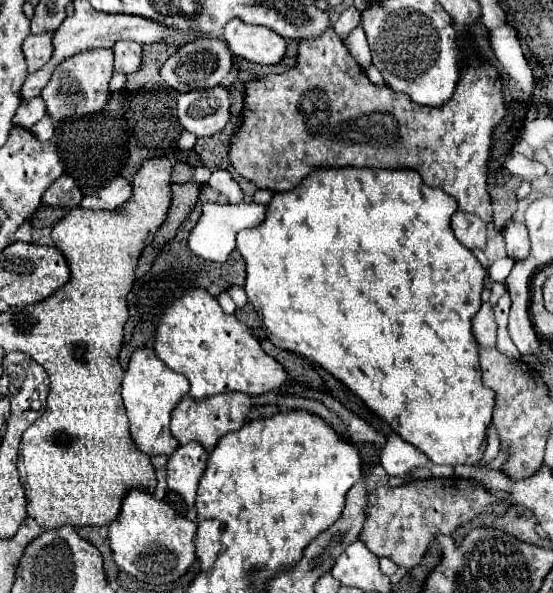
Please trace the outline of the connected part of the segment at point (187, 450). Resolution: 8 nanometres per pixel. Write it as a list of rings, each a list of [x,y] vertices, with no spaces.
[[[187,443],[177,447],[167,461],[167,485],[177,491],[185,503],[191,507],[195,503],[197,485],[205,471],[209,453],[197,443]]]

